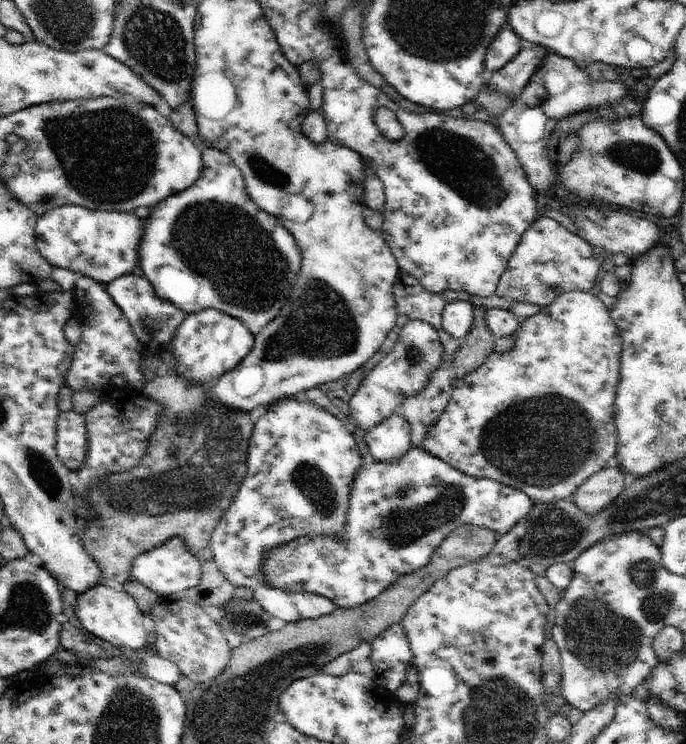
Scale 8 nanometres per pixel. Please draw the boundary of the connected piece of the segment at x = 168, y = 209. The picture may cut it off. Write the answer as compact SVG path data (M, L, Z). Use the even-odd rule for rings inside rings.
M202 149L201 157L203 160L203 169L194 181L192 186L186 190L173 194L155 205L151 213L145 218L143 224L143 233L138 243L138 270L143 274L154 287L155 293L164 300L175 304L180 310L187 314L194 314L204 309L216 309L224 314L230 315L235 319L241 320L242 324L256 336L267 324L270 324L281 311L281 308L290 298L291 290L296 282L298 273L301 269L302 255L295 238L284 228L276 217L270 216L270 213L262 212L261 208L250 198L245 187L245 180L242 171L234 164L234 161L225 152L218 149Z

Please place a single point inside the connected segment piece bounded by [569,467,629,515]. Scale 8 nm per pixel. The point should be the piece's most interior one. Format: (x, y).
(599, 490)

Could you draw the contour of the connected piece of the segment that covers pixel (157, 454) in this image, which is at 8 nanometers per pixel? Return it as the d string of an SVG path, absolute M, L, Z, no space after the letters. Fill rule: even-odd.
M162 371L146 383L142 392L163 406L154 432L147 438L147 449L138 464L127 471L108 473L94 481L84 492L83 502L98 516L82 528L84 548L100 565L103 577L125 584L131 579L133 562L142 553L161 547L173 538L181 538L202 563L213 560L212 531L238 494L247 471L249 440L255 418L245 412L231 411L228 406L208 399L205 394L214 382L193 385L174 373Z

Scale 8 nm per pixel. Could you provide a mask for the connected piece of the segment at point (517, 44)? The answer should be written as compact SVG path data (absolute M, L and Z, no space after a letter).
M501 30L490 43L485 54L485 68L494 73L504 68L524 48L525 44L513 30Z

